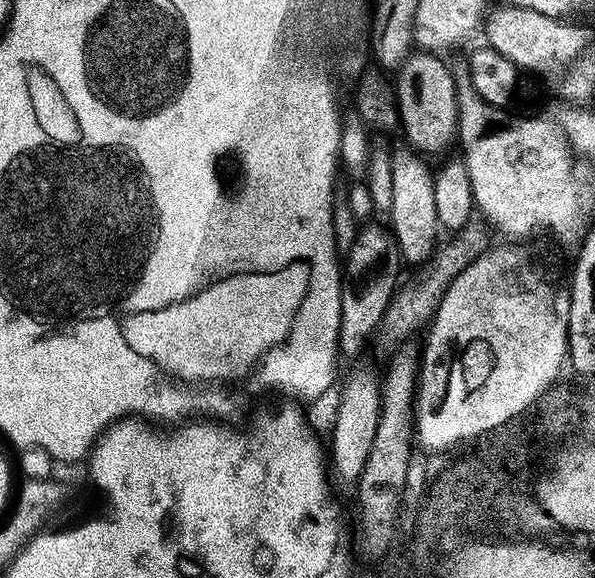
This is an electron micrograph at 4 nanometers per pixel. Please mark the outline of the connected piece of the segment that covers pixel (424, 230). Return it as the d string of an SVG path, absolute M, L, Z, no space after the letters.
M408 146L392 152L390 171L392 171L394 194L387 215L392 219L390 231L395 237L400 259L405 265L423 265L438 247L436 230L438 231L441 225L434 204L434 172L432 168L428 169L427 162L429 161L423 155L417 154Z

